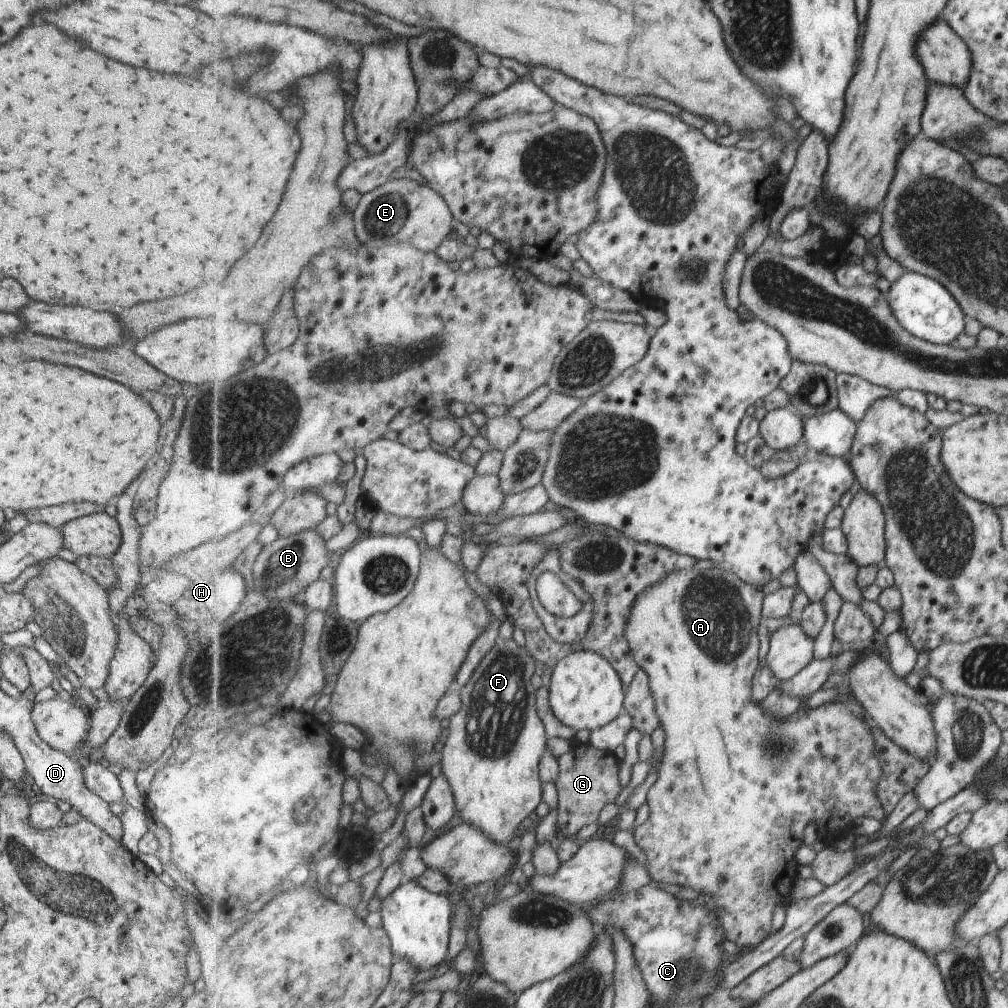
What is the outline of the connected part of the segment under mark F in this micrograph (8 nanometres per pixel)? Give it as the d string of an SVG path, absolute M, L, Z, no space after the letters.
M498 639L495 648L487 654L487 656L480 662L476 663L471 677L467 680L466 684L461 688L461 698L463 706L461 710L449 719L446 724L446 734L444 735L444 750L441 760L441 772L447 777L447 780L451 783L454 797L457 805L457 812L460 818L465 822L473 826L479 827L482 831L486 832L486 835L493 839L496 843L515 844L521 836L521 832L518 835L517 830L521 826L521 822L525 818L529 819L529 816L533 816L533 812L537 811L537 806L542 804L541 794L543 794L542 777L540 774L540 766L542 758L545 757L547 750L548 734L546 731L545 723L542 721L537 708L538 689L531 684L531 678L533 674L539 673L541 664L537 662L536 658L529 652L529 649L524 646L517 646L512 639L502 640Z

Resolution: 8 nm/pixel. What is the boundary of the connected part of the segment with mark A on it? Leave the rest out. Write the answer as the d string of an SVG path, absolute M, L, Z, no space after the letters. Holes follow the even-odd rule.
M701 562L701 564L697 564L693 568L689 570L680 570L675 571L673 573L666 574L664 579L661 579L658 583L652 584L646 588L646 592L640 596L639 600L634 604L634 609L630 610L630 620L626 622L626 639L630 642L630 649L633 651L634 659L639 663L639 666L649 675L650 678L650 687L652 688L652 693L654 694L654 701L656 702L656 711L661 719L661 728L666 732L666 746L664 752L661 757L661 764L658 767L658 778L653 782L653 786L650 788L650 791L647 792L647 802L645 802L648 806L648 816L647 819L639 826L637 826L633 831L633 840L637 847L639 847L644 854L646 855L646 859L648 862L648 871L652 876L652 880L659 884L678 884L682 887L692 888L694 890L698 890L699 894L711 894L711 896L717 896L715 900L717 900L717 904L719 904L719 922L723 926L725 930L725 939L729 941L733 941L736 946L740 949L744 948L746 950L752 950L757 948L763 940L765 940L774 930L772 924L774 923L774 910L779 903L783 903L785 905L789 904L790 899L790 890L791 885L797 879L795 876L795 850L803 844L803 828L805 826L809 826L809 824L815 824L817 827L821 828L829 828L832 832L840 835L839 838L845 838L844 831L842 828L853 828L853 822L857 820L857 818L861 818L861 816L867 816L874 818L875 820L879 820L881 824L883 824L883 811L879 808L879 801L876 796L876 782L879 781L879 758L874 751L874 734L869 725L866 722L867 715L865 714L865 710L863 715L857 714L857 712L853 712L851 710L851 706L849 706L850 701L855 701L855 699L850 698L846 702L842 702L839 704L829 704L821 705L819 708L813 709L810 712L796 712L794 716L791 716L791 732L780 732L779 724L775 720L775 718L766 714L766 711L762 709L761 704L755 703L753 700L753 692L752 686L754 682L754 676L759 672L759 659L760 659L760 638L758 635L758 630L760 627L760 622L762 621L762 608L764 605L765 594L761 591L759 587L751 586L747 584L743 579L740 579L735 573L727 572L726 570L720 569L719 567L713 566L705 566L705 562ZM841 752L841 756L839 756L839 762L835 762L837 764L837 768L833 768L833 766L829 766L829 768L821 768L821 754L839 754Z

